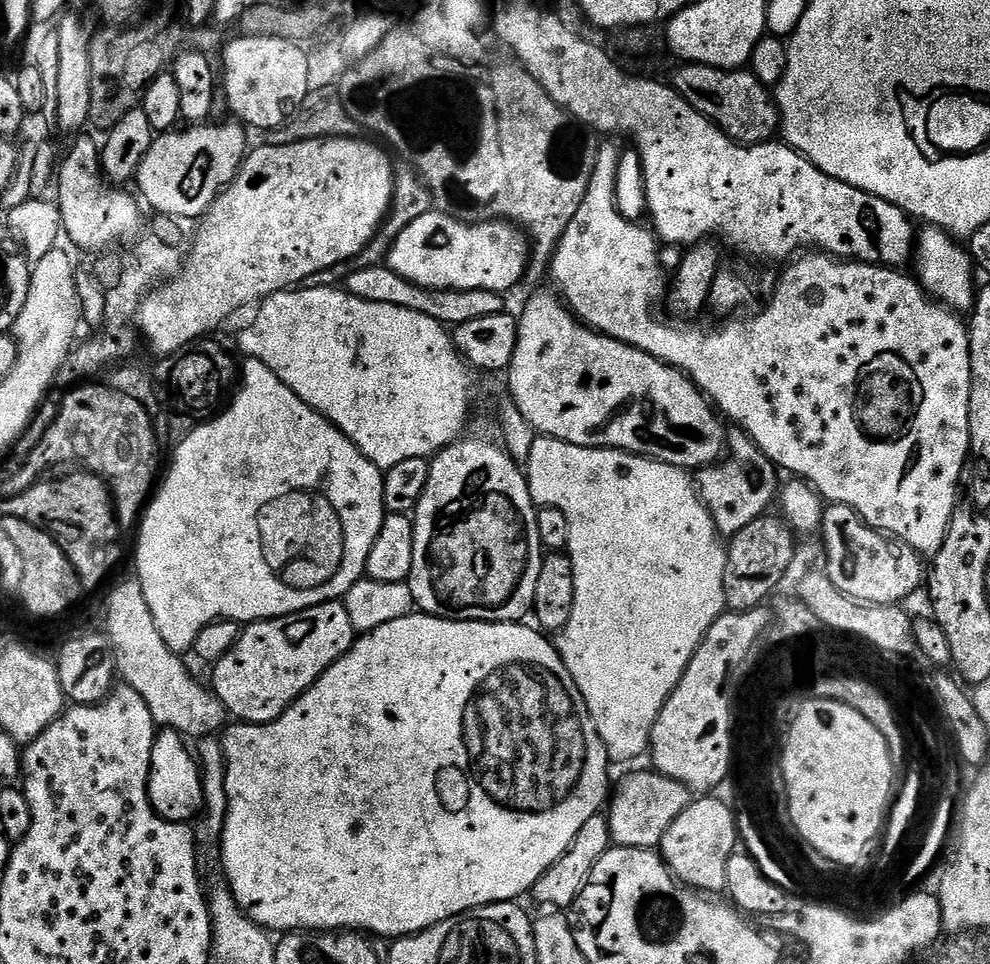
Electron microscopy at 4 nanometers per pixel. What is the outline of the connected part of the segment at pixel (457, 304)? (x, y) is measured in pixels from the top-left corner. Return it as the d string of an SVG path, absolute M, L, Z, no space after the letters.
M387 263L368 264L365 268L356 268L342 281L345 292L354 298L362 298L366 302L382 302L382 306L402 306L406 310L414 310L418 314L426 314L426 318L434 318L445 326L455 326L462 322L474 322L477 318L490 318L490 314L505 311L505 297L490 290L438 290L423 288L398 274Z

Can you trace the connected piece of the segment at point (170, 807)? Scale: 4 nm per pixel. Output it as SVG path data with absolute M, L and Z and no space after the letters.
M161 731L154 742L152 772L148 776L148 797L154 810L159 816L172 820L175 824L195 821L204 806L204 785L200 766L193 749L184 744L187 744L185 737L179 732Z

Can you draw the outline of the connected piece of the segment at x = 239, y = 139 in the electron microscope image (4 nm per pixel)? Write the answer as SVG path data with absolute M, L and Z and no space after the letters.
M240 122L212 123L188 126L185 132L173 130L153 139L134 177L134 184L140 187L139 195L147 207L149 204L164 216L181 216L184 220L195 221L203 217L220 193L232 183L249 151L249 133Z

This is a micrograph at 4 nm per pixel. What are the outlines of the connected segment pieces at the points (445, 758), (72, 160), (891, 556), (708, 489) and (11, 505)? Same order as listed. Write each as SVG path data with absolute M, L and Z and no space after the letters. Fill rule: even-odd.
M413 614L403 616L394 622L386 622L386 626L378 626L378 630L370 630L357 635L352 649L342 658L338 658L316 681L292 703L277 720L269 724L245 724L236 722L223 733L224 769L226 770L226 798L228 813L224 816L224 832L218 841L220 848L220 864L224 867L223 879L237 900L238 906L254 923L272 934L289 932L338 932L355 930L360 934L373 932L376 936L389 936L395 942L402 936L416 936L436 924L446 922L463 912L472 912L476 908L484 908L488 904L516 902L520 895L531 893L532 887L539 882L542 874L567 854L574 838L578 838L578 830L590 822L590 818L601 815L602 809L610 800L610 784L608 788L608 751L594 726L594 718L590 718L590 710L582 698L582 690L570 678L570 670L566 670L566 662L562 662L560 651L555 643L543 631L535 627L527 628L527 623L490 624L487 620L444 620L440 616Z
M80 140L68 152L68 157L58 168L58 180L60 176L60 198L58 205L61 214L61 222L63 224L63 235L73 240L80 248L85 248L86 251L92 252L95 248L104 248L100 250L108 250L111 244L116 244L119 240L128 240L131 236L136 236L140 232L140 227L144 224L144 216L140 213L142 204L135 195L124 192L123 187L113 186L106 179L100 167L100 152L98 144L92 140Z
M827 505L820 538L823 538L826 550L825 575L848 597L866 604L897 605L923 585L926 570L922 568L924 560L920 553L906 543L893 543L885 533L868 526L852 507Z
M732 430L726 436L727 456L719 462L699 469L694 483L700 498L714 518L721 537L734 537L773 507L782 488L781 473L771 458L743 430ZM732 452L732 453L731 453ZM780 475L780 476L779 476ZM700 476L700 477L699 477Z
M79 471L57 480L37 480L20 495L7 497L6 512L49 532L58 546L62 546L66 558L70 558L70 566L74 566L81 585L88 589L98 587L119 566L124 548L120 545L122 529L116 520L116 506L112 503L108 485L92 472Z

